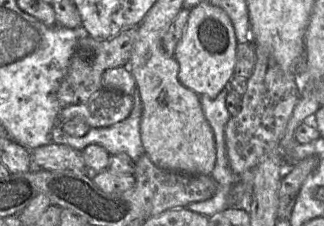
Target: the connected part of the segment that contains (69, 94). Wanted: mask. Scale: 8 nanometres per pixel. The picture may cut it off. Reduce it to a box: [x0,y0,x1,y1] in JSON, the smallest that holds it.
[57,26,138,107]

